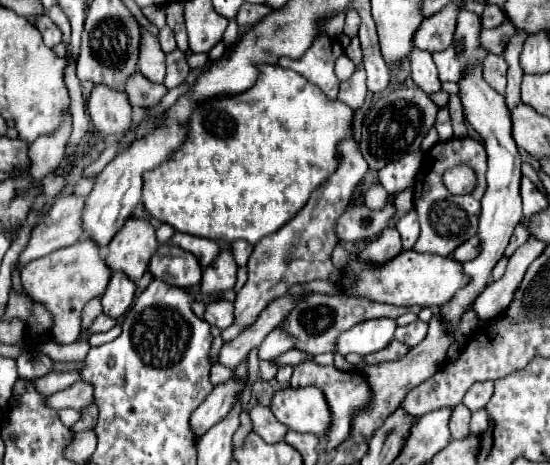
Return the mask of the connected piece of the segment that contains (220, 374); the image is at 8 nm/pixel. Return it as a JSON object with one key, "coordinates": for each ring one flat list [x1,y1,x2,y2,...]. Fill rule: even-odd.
{"coordinates":[[213,364,213,368,211,368,211,382,217,386,219,384,219,380,227,380,227,378,231,378,233,376,233,370,229,370,229,368,223,368,221,364]]}

